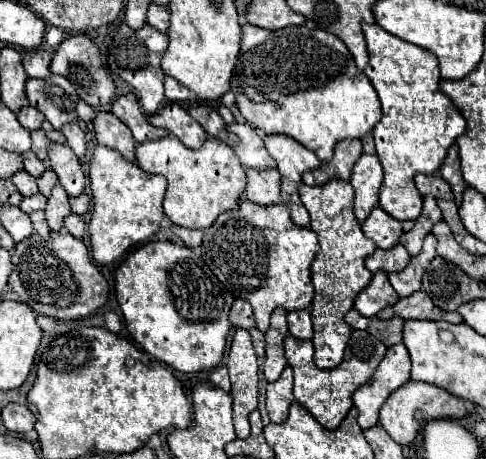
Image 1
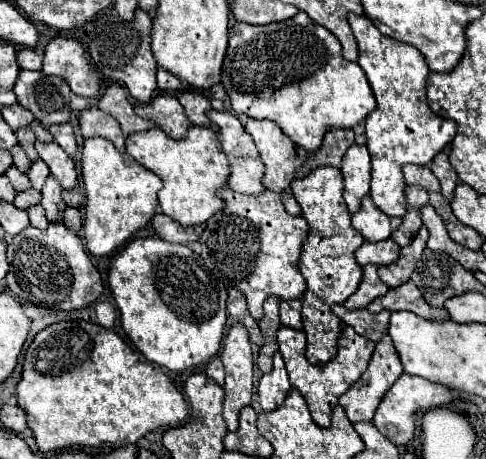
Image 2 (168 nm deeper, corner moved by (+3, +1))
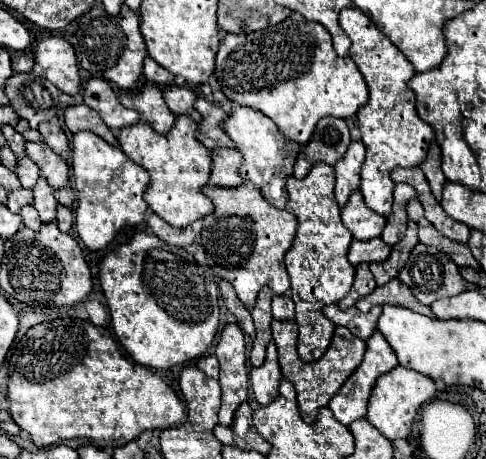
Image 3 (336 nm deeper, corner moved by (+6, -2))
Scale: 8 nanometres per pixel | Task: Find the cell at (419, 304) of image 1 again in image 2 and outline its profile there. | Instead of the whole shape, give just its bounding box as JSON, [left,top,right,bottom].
[380,281,450,321]

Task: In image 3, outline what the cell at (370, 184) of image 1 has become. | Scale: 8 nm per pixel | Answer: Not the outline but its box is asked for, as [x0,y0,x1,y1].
[335,140,365,206]

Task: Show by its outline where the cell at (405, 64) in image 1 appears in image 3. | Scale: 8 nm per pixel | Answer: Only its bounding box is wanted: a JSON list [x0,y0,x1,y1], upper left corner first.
[339,6,435,216]

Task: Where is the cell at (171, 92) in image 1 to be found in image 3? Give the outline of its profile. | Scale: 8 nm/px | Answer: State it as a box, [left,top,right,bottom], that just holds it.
[143,58,173,86]

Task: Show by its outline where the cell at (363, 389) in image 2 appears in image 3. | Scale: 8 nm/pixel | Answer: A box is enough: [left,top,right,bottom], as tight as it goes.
[329,332,399,426]

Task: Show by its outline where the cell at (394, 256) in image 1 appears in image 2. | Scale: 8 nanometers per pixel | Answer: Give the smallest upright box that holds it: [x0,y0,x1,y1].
[356,239,400,267]

